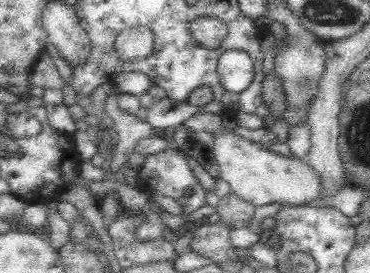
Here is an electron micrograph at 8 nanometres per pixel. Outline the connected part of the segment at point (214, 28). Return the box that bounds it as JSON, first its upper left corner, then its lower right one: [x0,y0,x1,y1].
[189,16,227,47]

